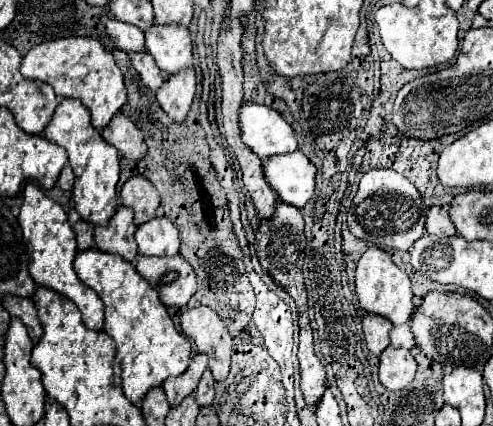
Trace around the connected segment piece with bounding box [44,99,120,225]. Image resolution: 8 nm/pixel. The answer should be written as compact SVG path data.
M62 99L44 129L44 137L58 143L68 151L68 163L74 169L74 203L76 211L86 223L104 225L116 211L116 185L120 177L120 153L110 143L100 139L100 131L96 131L90 123L90 115L86 107L78 99Z

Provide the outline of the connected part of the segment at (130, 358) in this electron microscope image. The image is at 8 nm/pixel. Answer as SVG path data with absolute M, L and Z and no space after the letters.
M92 247L76 253L74 271L98 293L104 303L104 331L116 343L116 359L122 367L124 395L128 395L132 403L140 403L146 391L162 385L166 377L184 373L190 363L192 345L174 327L164 303L160 303L160 297L156 295L156 289L150 287L150 283L130 261Z

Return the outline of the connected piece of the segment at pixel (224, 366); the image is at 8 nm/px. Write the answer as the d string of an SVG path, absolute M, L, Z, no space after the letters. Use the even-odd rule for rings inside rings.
M210 307L184 309L180 313L180 327L194 341L196 351L208 355L208 367L214 379L226 379L230 373L232 337L220 315Z

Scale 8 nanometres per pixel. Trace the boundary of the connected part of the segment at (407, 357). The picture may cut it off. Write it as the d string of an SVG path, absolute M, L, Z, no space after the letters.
M386 347L386 351L380 355L378 377L388 391L404 389L414 379L414 373L416 373L416 361L408 349Z

